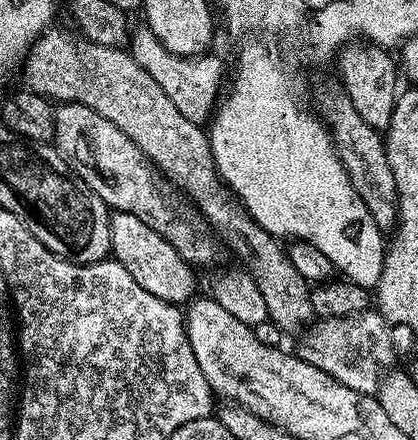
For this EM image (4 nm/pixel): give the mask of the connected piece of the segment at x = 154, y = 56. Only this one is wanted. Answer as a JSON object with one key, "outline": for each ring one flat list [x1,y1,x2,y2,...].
{"outline":[[145,27,135,28,131,32,128,52,132,59,136,59,136,63,140,63,140,67,144,67,144,71,148,71,148,75,152,75,152,79,156,79,156,83,160,83,164,95,172,99,172,103,179,109,180,115,184,115,184,119,192,119,192,123,200,126,207,124,208,118,220,100,224,82,228,77,228,69,222,66,220,58,210,57,211,55,201,57,172,55,172,51,168,51,164,43,160,43,160,39,156,39,156,35,152,35,152,31]]}

